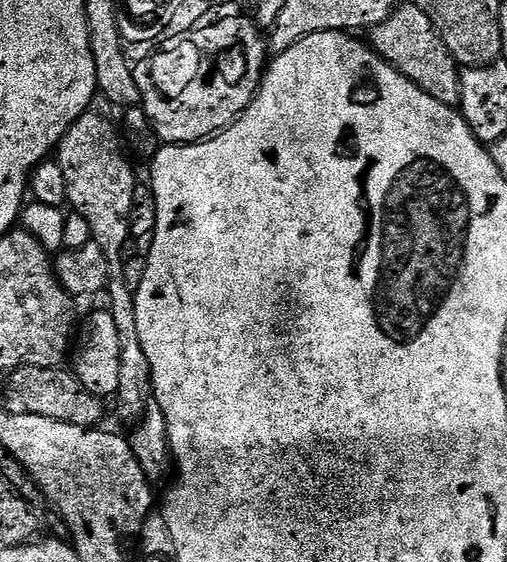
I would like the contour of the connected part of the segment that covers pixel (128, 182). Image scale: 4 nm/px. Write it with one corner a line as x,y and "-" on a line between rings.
91,112
82,115
60,142
58,161
65,177
67,205
86,220
92,233
91,241
106,252
109,263
116,264
121,261
124,245
130,242
130,204
134,201
138,179
112,124
109,119

